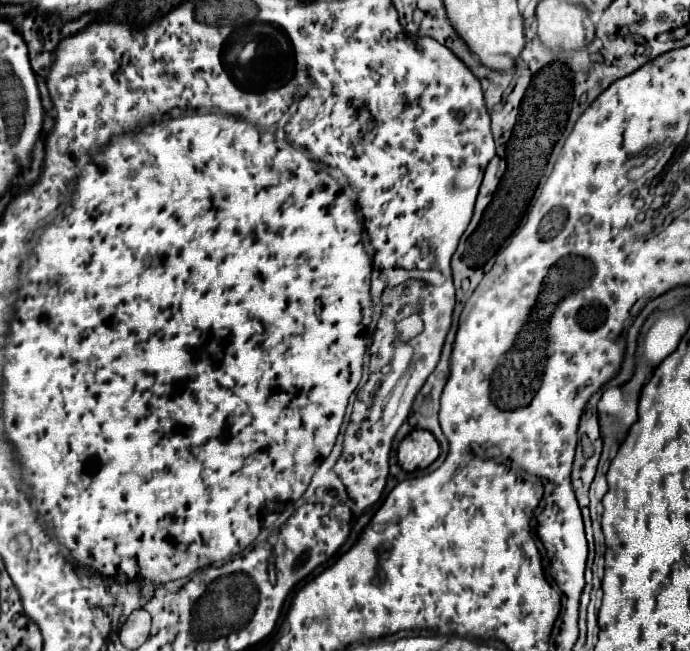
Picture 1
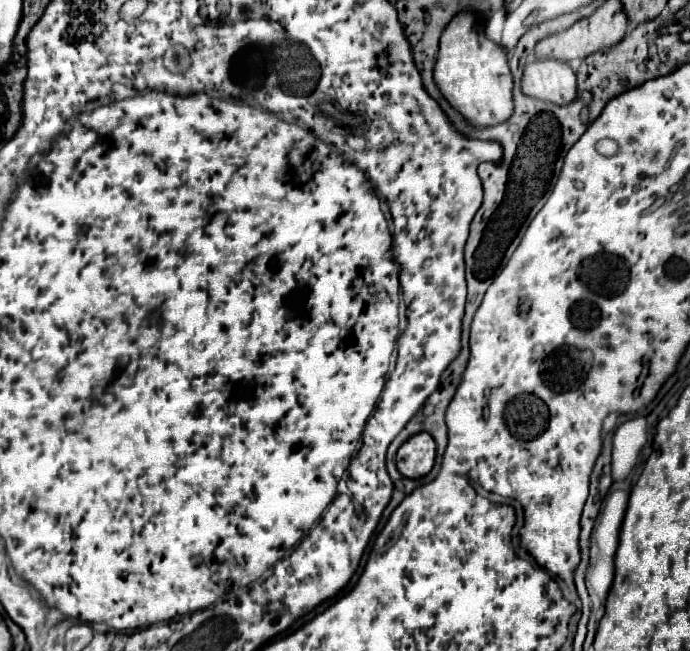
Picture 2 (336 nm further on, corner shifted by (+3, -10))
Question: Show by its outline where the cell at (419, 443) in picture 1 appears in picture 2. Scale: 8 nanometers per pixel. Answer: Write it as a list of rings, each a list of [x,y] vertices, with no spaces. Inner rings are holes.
[[[427,432],[411,436],[397,450],[397,470],[405,478],[421,478],[431,472],[435,462],[435,440]]]

